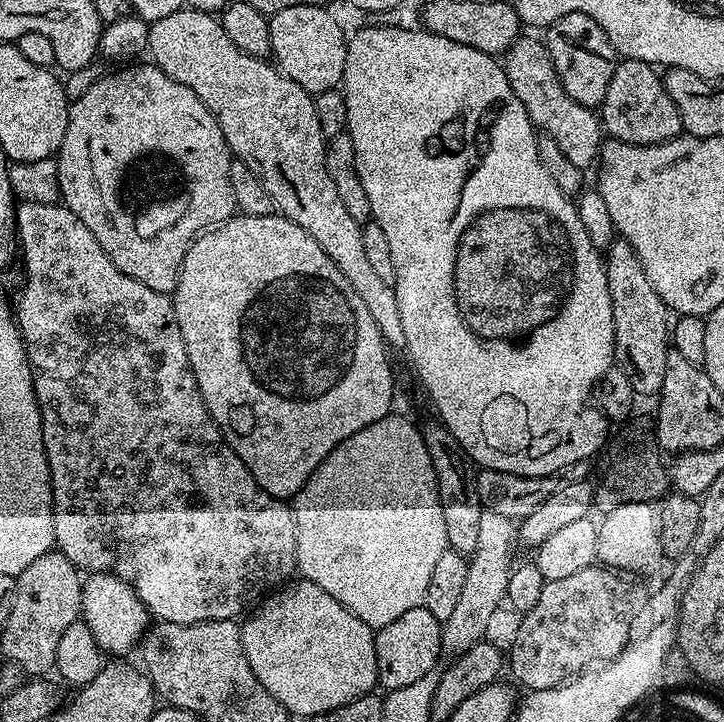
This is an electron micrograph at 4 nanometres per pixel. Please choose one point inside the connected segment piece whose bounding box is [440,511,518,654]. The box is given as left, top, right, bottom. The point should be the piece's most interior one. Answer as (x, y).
(490, 565)

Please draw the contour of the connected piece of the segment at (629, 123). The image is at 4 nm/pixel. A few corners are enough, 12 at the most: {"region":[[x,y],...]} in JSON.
{"region":[[621,59],[598,109],[627,144],[681,135],[661,73]]}

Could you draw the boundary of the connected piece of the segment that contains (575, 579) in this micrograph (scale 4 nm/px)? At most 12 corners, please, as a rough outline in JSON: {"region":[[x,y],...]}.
{"region":[[610,567],[545,580],[506,664],[550,690],[628,645],[634,604]]}

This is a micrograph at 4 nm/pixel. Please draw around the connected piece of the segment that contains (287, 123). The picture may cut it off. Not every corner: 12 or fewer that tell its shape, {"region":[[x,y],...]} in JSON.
{"region":[[213,13],[151,21],[157,68],[406,349],[395,287],[326,170],[313,93]]}

